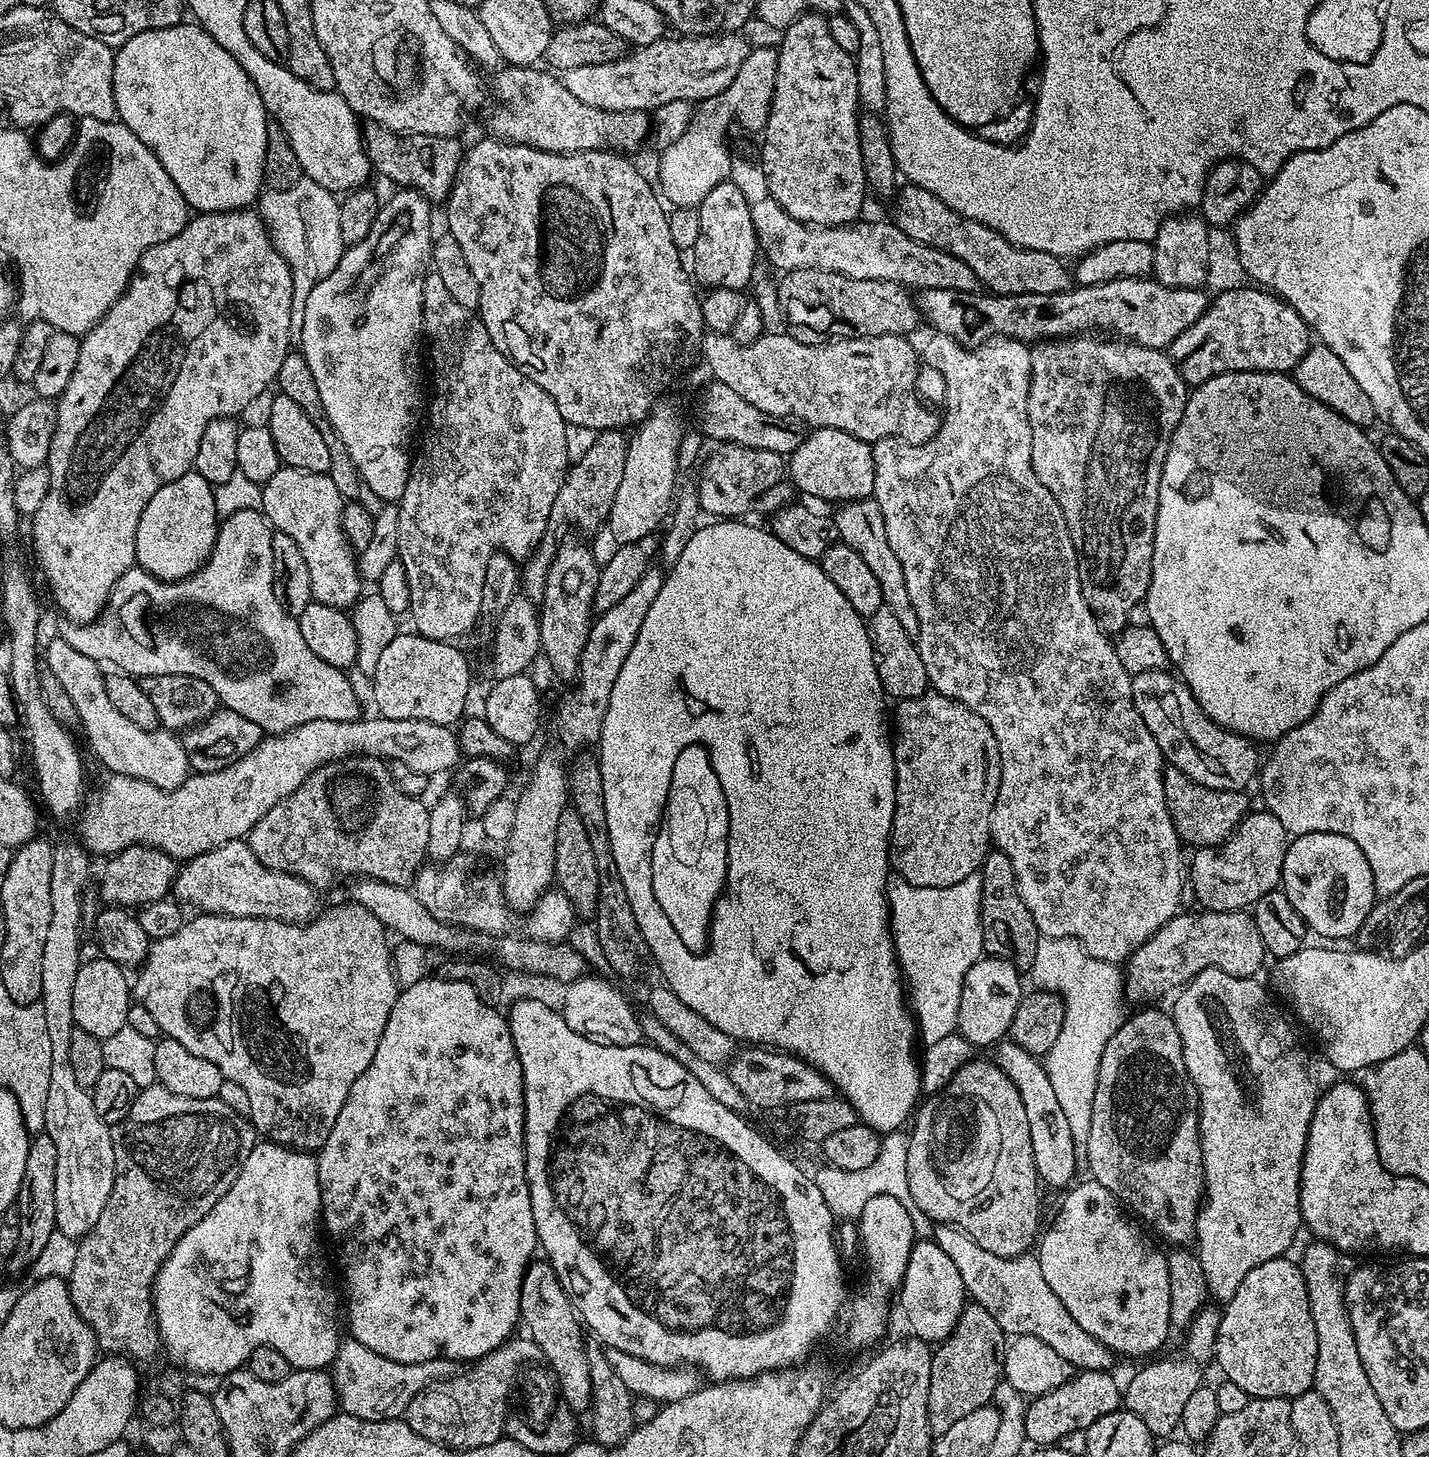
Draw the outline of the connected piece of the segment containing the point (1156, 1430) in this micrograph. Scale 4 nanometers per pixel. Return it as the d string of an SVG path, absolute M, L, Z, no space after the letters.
M1206 1306L1204 1307L1199 1314L1194 1318L1194 1322L1191 1326L1189 1326L1186 1330L1186 1335L1188 1336L1184 1340L1184 1353L1181 1356L1168 1356L1165 1360L1156 1360L1153 1359L1151 1362L1153 1364L1148 1364L1145 1368L1140 1368L1137 1370L1136 1373L1133 1374L1132 1377L1129 1378L1128 1384L1127 1380L1126 1383L1123 1385L1122 1388L1122 1404L1123 1407L1130 1413L1134 1414L1138 1418L1142 1418L1142 1423L1146 1425L1146 1430L1150 1430L1150 1434L1153 1438L1168 1438L1173 1435L1180 1427L1180 1419L1182 1418L1182 1410L1186 1407L1186 1401L1190 1398L1190 1394L1194 1394L1194 1390L1198 1390L1202 1385L1205 1383L1204 1380L1204 1367L1207 1364L1211 1365L1213 1363L1215 1354L1216 1354L1216 1339L1218 1338L1218 1326L1220 1325L1220 1313L1221 1309L1219 1307L1212 1308L1216 1306Z

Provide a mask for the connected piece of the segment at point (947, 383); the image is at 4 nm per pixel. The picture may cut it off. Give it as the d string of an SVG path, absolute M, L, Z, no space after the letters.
M939 334L929 335L928 345L922 348L922 360L929 364L934 371L940 372L944 379L944 408L942 407L942 419L940 428L936 431L936 436L930 438L925 444L910 444L895 438L890 440L877 440L872 444L874 454L874 490L872 496L878 502L882 510L882 522L886 522L886 538L890 542L890 550L898 554L898 562L902 562L902 574L906 574L906 591L910 594L910 602L914 606L914 614L918 614L920 630L915 637L915 642L920 647L922 662L926 665L929 685L935 691L941 692L946 698L956 700L959 704L965 704L990 730L994 730L994 742L998 742L998 754L1000 755L1000 789L996 805L992 811L992 844L999 851L1005 852L1010 858L1010 866L1014 866L1014 874L1018 882L1018 890L1022 894L1022 902L1030 910L1034 918L1034 926L1038 926L1041 936L1053 936L1054 938L1070 937L1083 944L1084 949L1094 958L1105 960L1114 965L1127 961L1138 946L1142 946L1155 932L1166 922L1170 922L1181 911L1180 899L1186 896L1186 856L1180 853L1182 841L1179 834L1174 830L1174 822L1170 818L1170 810L1166 806L1166 790L1164 789L1164 769L1166 761L1158 742L1154 742L1154 734L1146 730L1146 722L1142 722L1142 714L1134 706L1134 694L1132 693L1132 677L1129 676L1126 666L1118 662L1116 645L1110 639L1109 633L1100 626L1096 615L1090 610L1086 598L1082 594L1082 582L1078 574L1078 558L1076 557L1076 547L1070 538L1070 530L1066 526L1066 518L1050 490L1038 482L1038 474L1034 474L1032 465L1032 431L1030 430L1030 418L1028 417L1028 399L1030 398L1030 382L1032 381L1032 348L1024 344L1021 340L989 340L986 344L979 344L976 348L962 346L954 338L941 336Z

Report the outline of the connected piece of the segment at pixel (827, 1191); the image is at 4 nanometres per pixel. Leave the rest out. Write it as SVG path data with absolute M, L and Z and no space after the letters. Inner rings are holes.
M904 1130L887 1133L881 1139L878 1158L870 1162L870 1166L862 1170L838 1170L831 1166L823 1166L813 1173L815 1186L822 1193L822 1199L836 1218L856 1218L860 1211L875 1196L889 1196L899 1200L910 1201L910 1182L906 1182L906 1150L909 1133ZM845 1195L845 1196L844 1196ZM835 1196L844 1196L844 1200L835 1200Z

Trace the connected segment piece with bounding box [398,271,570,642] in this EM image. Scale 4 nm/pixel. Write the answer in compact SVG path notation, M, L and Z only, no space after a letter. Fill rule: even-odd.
M429 271L422 286L422 310L424 311L424 336L426 344L432 347L432 372L430 368L430 403L426 408L426 424L432 429L424 436L424 445L419 445L411 466L411 476L407 479L406 490L403 498L398 501L400 509L400 554L398 559L406 570L408 588L410 588L409 617L416 626L415 631L431 640L445 642L459 641L459 636L464 636L472 627L477 627L480 619L479 607L482 603L483 579L486 578L486 566L490 556L495 552L505 552L506 555L517 562L527 561L528 557L540 547L544 536L548 532L548 524L552 520L552 507L554 498L558 498L558 490L564 481L564 473L570 467L570 461L566 454L566 424L562 414L558 414L558 406L530 378L520 373L519 368L504 356L494 346L486 326L480 320L479 315L473 309L466 306L458 306L458 302L446 290L442 278L438 274Z

